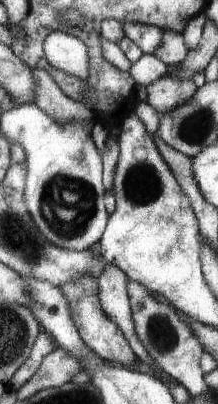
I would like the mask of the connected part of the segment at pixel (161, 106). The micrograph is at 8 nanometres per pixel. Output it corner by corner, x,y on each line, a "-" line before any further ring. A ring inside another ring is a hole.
169,76
162,77
147,87
150,104
160,115
170,114
176,107
183,105
186,100
190,100
197,91
192,80
175,81

